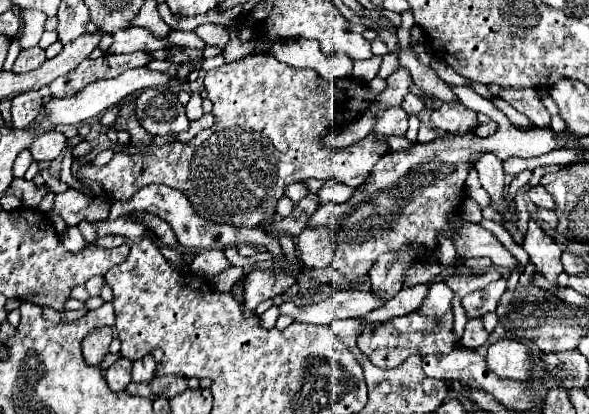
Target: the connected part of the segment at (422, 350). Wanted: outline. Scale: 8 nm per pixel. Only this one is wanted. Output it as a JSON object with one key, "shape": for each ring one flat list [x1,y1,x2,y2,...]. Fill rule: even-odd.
{"shape":[[434,282,428,292,428,302,420,312,410,316,392,318,386,322,376,322,362,328,358,336,358,348,368,356,368,360,384,370,400,366,408,356,428,356,428,354,442,354,446,356,456,346,454,336,454,314,452,314,452,298,454,292,444,282],[442,318,440,324,436,324]]}

